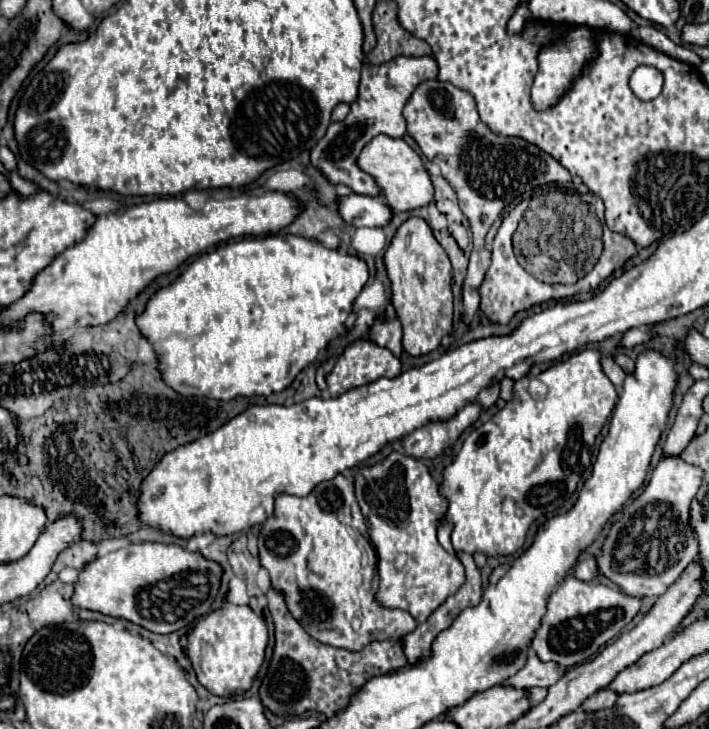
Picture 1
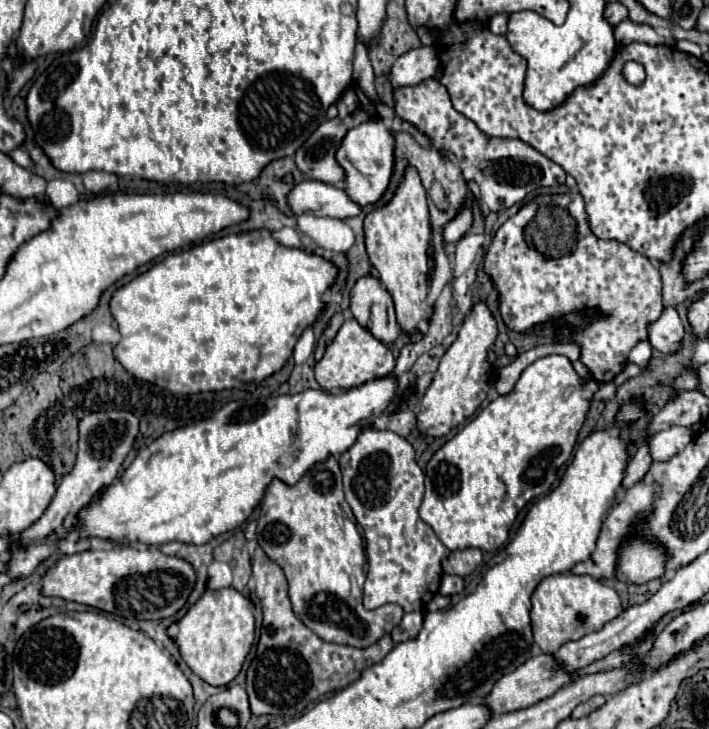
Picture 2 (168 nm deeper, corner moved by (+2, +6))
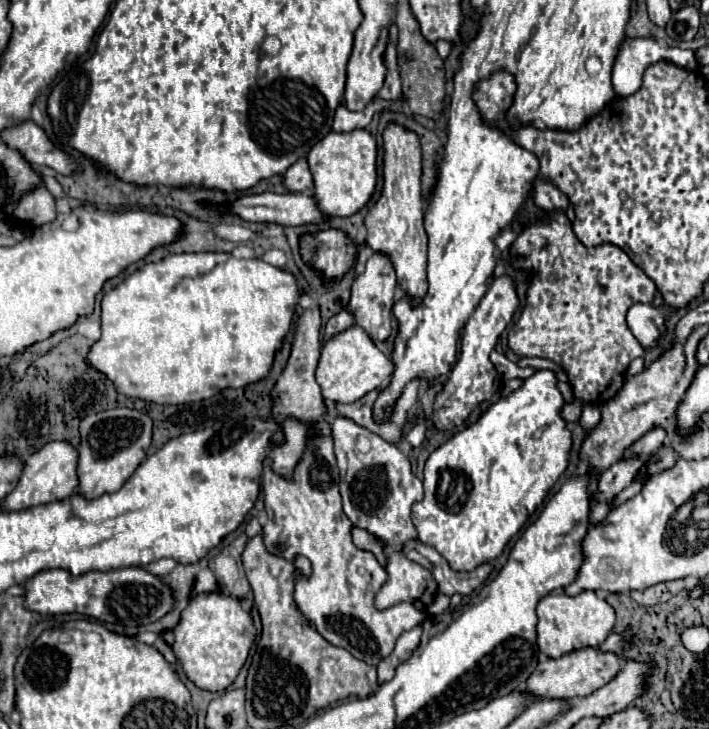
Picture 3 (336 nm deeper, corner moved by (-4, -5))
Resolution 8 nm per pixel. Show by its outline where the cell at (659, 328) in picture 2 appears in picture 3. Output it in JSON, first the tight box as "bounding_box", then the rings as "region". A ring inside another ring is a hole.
{"bounding_box":[626,304,672,350],"region":[[[634,304],[628,310],[626,322],[636,336],[636,340],[644,346],[644,350],[656,348],[658,340],[666,332],[666,320],[672,314],[670,306],[654,306],[654,304]]]}

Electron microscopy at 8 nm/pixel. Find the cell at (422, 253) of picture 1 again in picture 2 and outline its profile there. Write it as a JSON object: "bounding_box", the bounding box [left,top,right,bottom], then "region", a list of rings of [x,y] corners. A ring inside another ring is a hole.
{"bounding_box":[364,167,432,333],"region":[[[406,167],[392,199],[364,217],[364,239],[370,263],[376,267],[380,281],[394,299],[398,325],[406,333],[416,331],[420,319],[430,321],[432,317],[432,307],[428,307],[426,303],[428,297],[426,249],[430,247],[432,231],[426,205],[426,189],[422,187],[416,167]]]}

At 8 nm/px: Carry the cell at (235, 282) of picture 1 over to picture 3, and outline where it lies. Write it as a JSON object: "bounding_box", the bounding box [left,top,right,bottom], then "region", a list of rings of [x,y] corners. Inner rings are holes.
{"bounding_box":[88,252,302,404],"region":[[[200,252],[200,254],[172,254],[156,264],[146,264],[144,268],[130,274],[122,284],[118,284],[112,292],[104,294],[102,298],[102,338],[92,346],[88,352],[90,366],[106,374],[120,394],[142,398],[156,404],[186,404],[186,402],[200,402],[216,396],[226,388],[244,388],[248,384],[256,384],[264,380],[274,364],[274,356],[282,350],[282,340],[290,330],[298,300],[302,296],[298,280],[284,268],[272,266],[260,258],[242,260],[232,256],[230,252]]]}

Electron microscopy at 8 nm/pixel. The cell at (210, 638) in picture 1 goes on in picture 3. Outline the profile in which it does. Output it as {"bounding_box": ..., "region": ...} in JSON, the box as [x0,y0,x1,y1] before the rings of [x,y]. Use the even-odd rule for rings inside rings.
{"bounding_box":[172,594,256,692],"region":[[[196,594],[188,608],[182,612],[178,626],[174,628],[176,642],[172,650],[182,662],[186,676],[202,690],[224,692],[230,688],[248,660],[256,628],[252,616],[240,606],[240,600],[228,594]]]}

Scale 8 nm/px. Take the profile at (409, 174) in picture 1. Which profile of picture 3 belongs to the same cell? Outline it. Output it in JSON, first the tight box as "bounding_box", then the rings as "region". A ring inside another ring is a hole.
{"bounding_box":[308,130,378,218],"region":[[[354,130],[342,134],[330,132],[308,152],[308,164],[314,176],[314,192],[322,212],[344,218],[356,214],[368,204],[378,182],[376,150],[376,138],[368,130]]]}

